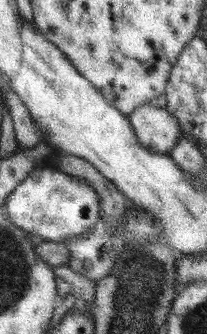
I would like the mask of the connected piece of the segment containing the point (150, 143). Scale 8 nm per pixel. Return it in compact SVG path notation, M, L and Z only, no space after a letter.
M154 102L135 108L127 119L137 141L150 152L168 154L176 141L186 135L178 119Z

